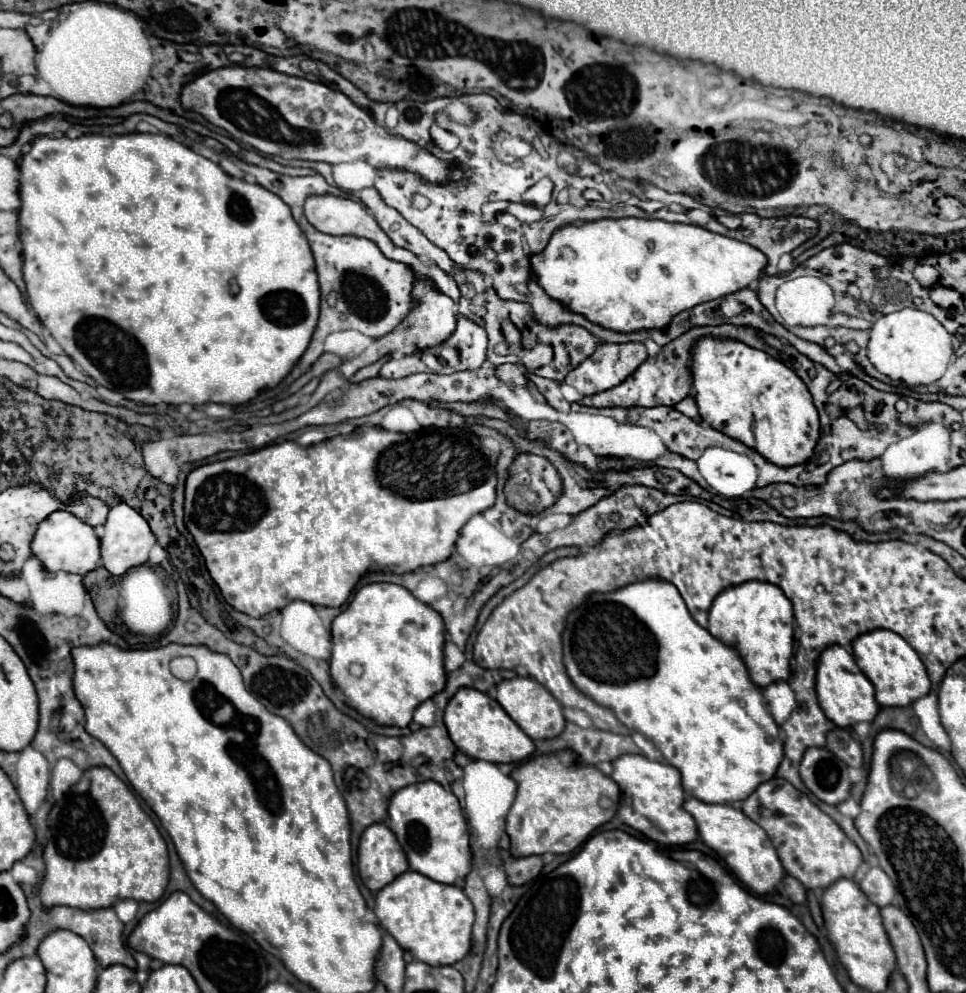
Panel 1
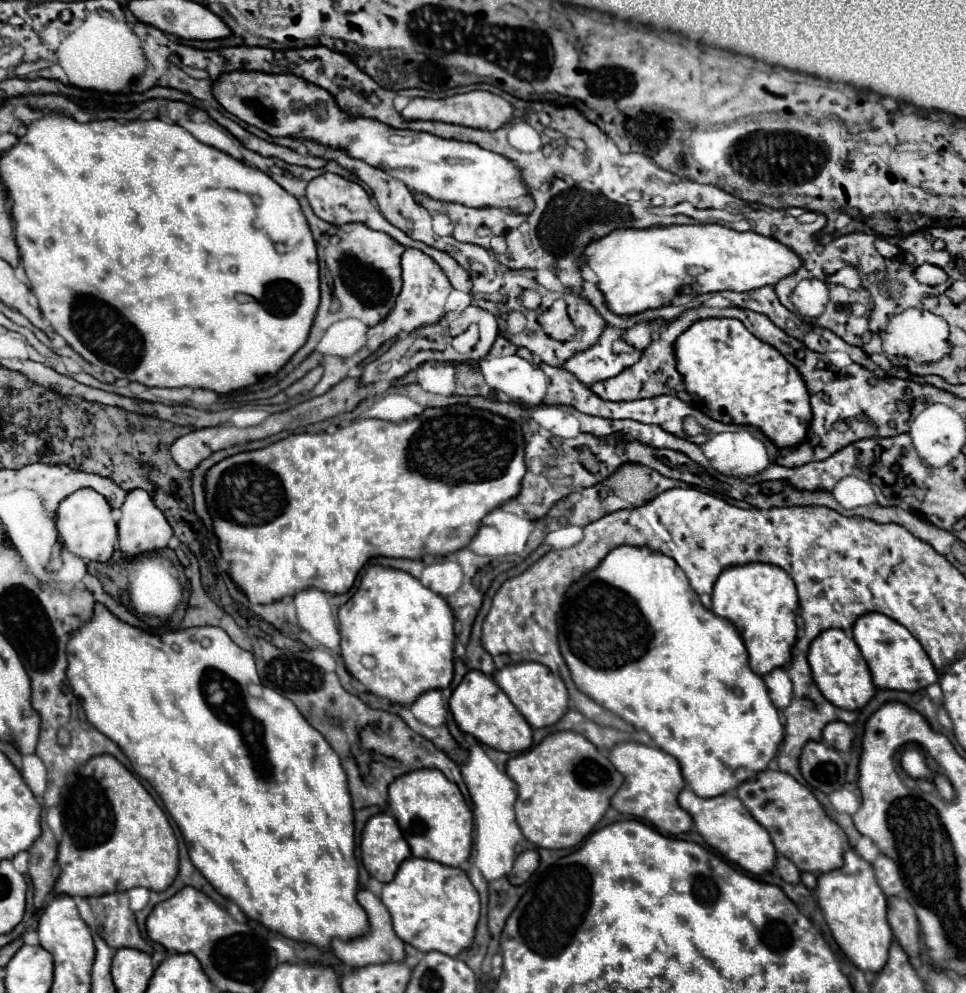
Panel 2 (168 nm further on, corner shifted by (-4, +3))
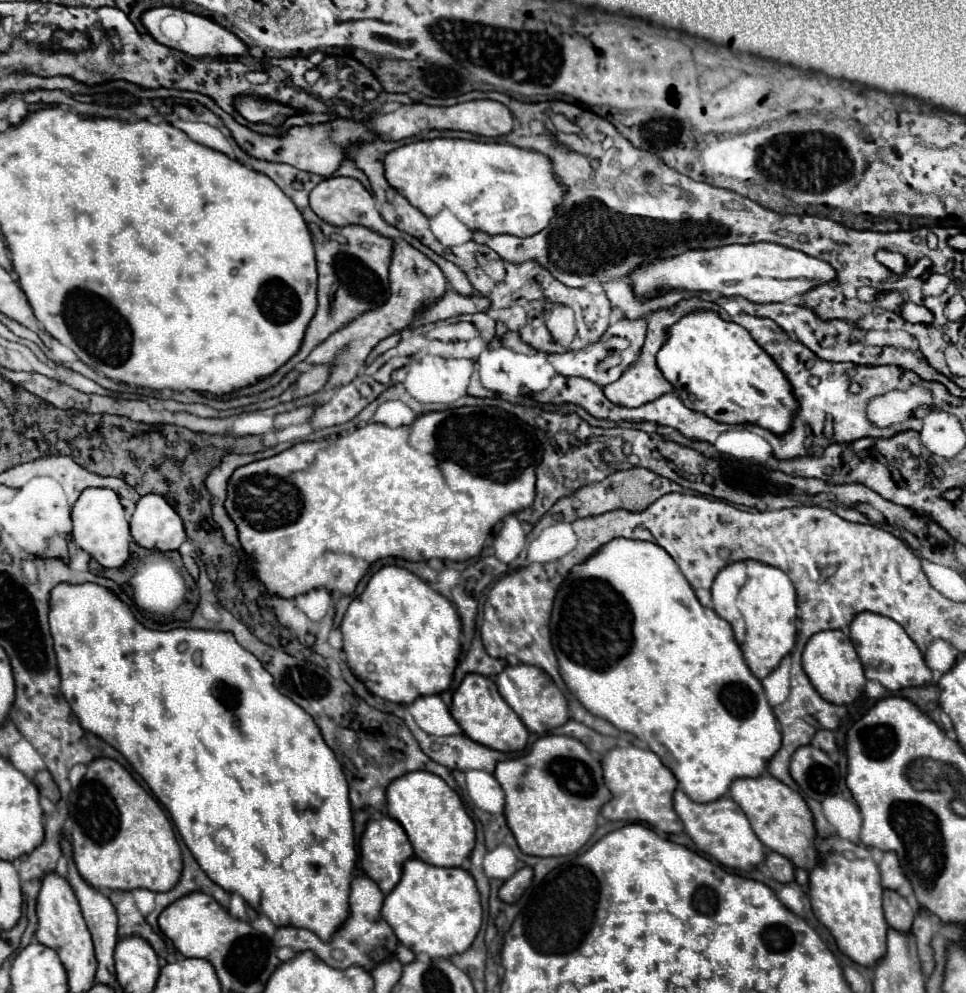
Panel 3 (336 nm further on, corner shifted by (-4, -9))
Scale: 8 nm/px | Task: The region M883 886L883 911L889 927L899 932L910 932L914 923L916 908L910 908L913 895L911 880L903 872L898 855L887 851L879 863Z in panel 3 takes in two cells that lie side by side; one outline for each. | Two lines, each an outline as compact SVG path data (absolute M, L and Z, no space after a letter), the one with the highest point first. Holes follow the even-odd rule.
M894 851L884 853L884 857L879 863L879 869L883 889L889 888L899 892L906 899L914 898L911 880L907 879L906 873L903 872L902 865L900 865L898 855L895 855Z
M883 889L883 911L889 927L899 932L910 932L916 908L910 908L911 900L892 889Z

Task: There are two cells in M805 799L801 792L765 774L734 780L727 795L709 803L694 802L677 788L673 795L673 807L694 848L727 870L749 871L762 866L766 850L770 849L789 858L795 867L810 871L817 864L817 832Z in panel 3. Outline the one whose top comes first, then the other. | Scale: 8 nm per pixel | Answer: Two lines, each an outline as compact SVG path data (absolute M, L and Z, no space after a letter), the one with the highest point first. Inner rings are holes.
M765 774L757 778L738 778L729 786L728 795L742 808L750 821L750 827L765 849L770 849L789 858L795 867L810 871L817 864L815 839L817 832L812 812L805 802L806 797L786 784Z
M677 788L673 795L673 807L683 822L683 831L691 838L699 853L723 865L727 870L749 871L753 867L762 866L766 854L765 846L752 831L742 808L728 794L713 802L698 803Z

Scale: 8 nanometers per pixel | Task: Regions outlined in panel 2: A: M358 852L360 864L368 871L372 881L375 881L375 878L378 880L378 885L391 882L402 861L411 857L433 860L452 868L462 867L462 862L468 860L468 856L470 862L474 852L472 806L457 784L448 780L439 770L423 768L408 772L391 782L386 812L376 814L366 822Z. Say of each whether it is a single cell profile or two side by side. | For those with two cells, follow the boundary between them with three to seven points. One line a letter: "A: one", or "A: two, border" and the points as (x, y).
A: two, border (386, 812), (395, 820), (412, 856)

